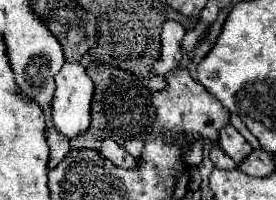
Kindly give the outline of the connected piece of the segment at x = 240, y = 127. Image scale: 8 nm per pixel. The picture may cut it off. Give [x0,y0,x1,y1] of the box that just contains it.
[231,115,259,149]

